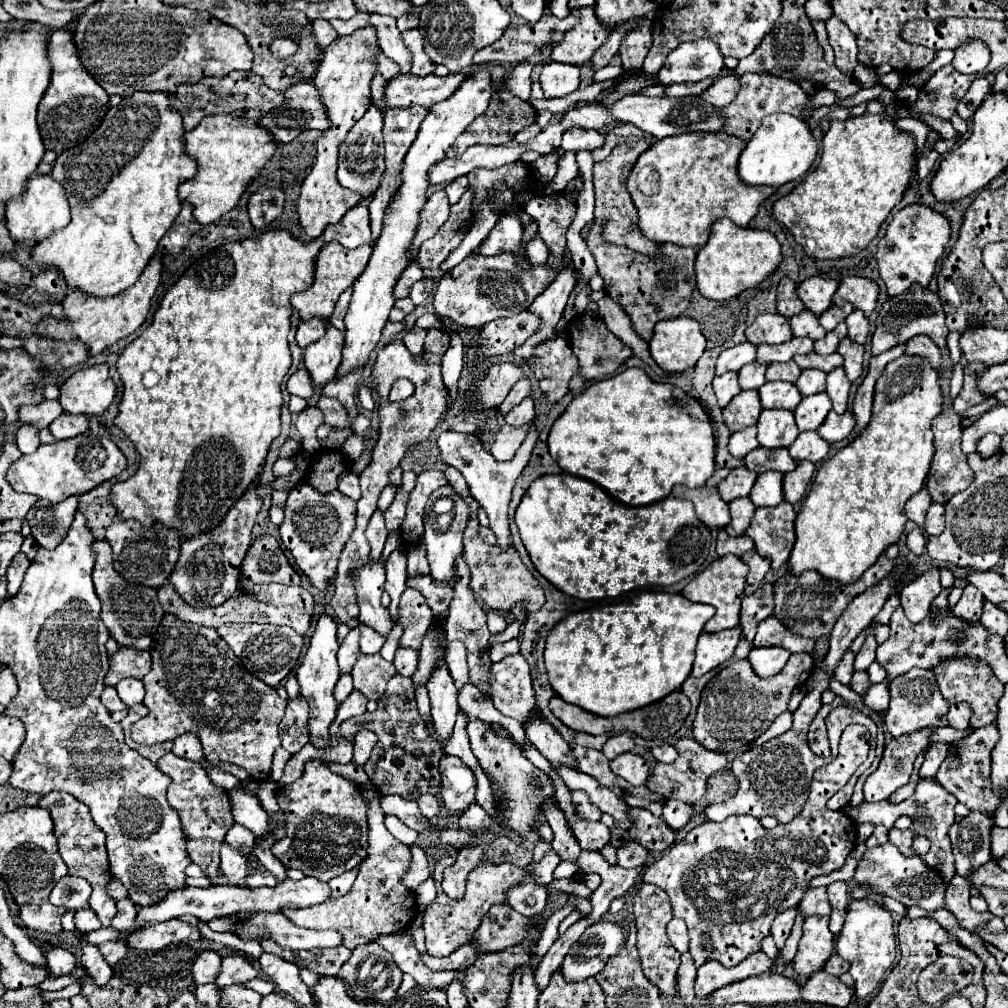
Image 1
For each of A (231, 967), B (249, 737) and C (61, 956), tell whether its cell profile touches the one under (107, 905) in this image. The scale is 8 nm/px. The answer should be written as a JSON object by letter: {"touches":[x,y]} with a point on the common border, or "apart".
{"A":"apart","B":"apart","C":"apart"}

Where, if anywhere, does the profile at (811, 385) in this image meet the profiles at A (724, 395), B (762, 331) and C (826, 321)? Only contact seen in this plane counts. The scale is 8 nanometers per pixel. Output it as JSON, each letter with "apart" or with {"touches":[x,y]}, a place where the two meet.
{"A":"apart","B":"apart","C":"apart"}

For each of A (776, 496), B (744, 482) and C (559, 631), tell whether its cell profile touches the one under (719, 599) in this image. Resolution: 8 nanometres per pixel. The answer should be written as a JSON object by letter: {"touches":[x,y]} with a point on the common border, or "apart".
{"A":"apart","B":"apart","C":{"touches":[701,603]}}

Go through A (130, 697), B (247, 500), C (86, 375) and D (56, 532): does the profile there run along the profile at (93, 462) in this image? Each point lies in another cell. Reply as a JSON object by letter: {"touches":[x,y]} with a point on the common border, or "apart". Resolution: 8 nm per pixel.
{"A":"apart","B":"apart","C":{"touches":[75,414]},"D":{"touches":[60,502]}}

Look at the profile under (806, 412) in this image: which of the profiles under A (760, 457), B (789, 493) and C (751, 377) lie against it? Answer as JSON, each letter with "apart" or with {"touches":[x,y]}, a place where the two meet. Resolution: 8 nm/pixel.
{"A":"apart","B":"apart","C":"apart"}

